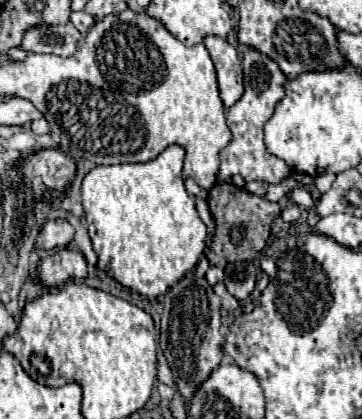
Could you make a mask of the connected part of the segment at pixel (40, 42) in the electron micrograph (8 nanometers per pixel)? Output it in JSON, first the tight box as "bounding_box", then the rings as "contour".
{"bounding_box":[21,23,81,57],"contour":[[[73,23],[57,25],[57,27],[41,25],[25,33],[21,49],[33,53],[55,53],[61,57],[69,57],[75,53],[79,37],[81,33],[73,27]]]}

